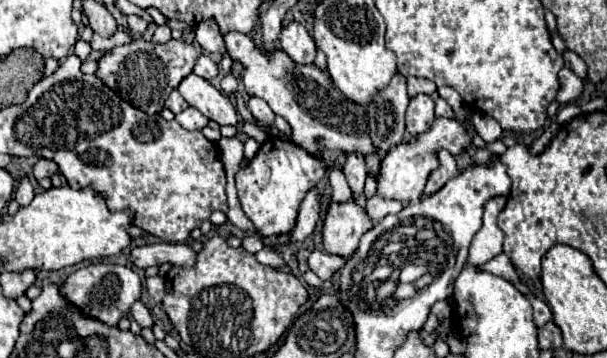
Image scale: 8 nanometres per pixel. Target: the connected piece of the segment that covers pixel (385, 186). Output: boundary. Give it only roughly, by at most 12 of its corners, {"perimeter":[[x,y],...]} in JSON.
{"perimeter":[[436,118],[382,160],[378,194],[418,202],[438,152],[472,146],[460,122]]}

